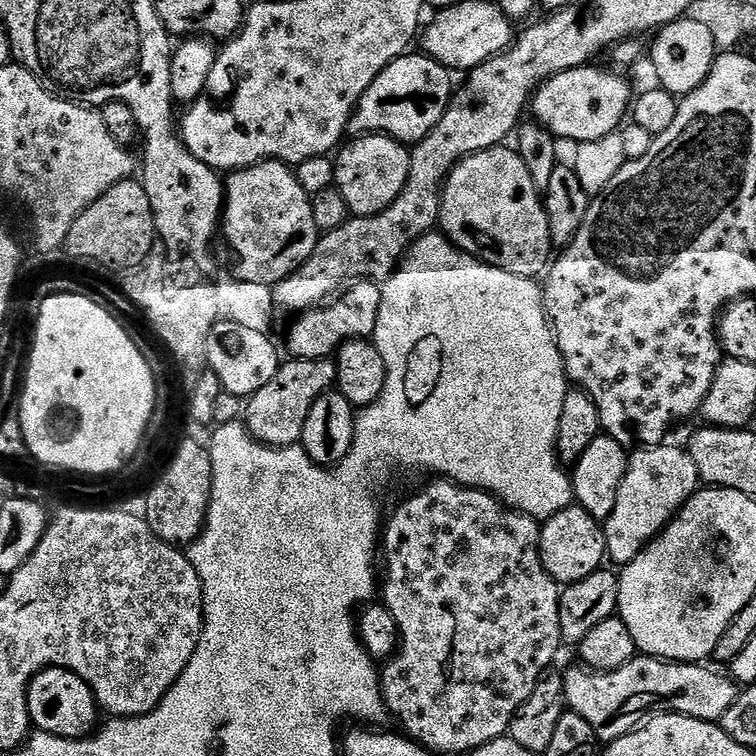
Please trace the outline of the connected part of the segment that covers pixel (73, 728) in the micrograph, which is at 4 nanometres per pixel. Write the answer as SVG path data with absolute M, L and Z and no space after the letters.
M46 668L28 685L28 719L35 727L37 724L40 732L67 740L83 740L97 731L99 716L102 712L87 680L68 668Z

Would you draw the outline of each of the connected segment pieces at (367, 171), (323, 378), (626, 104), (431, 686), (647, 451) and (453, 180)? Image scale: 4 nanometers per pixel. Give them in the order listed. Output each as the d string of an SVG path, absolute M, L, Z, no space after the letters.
M373 132L349 139L339 152L340 157L337 155L334 160L334 184L342 198L346 198L352 216L377 216L392 205L398 194L402 194L402 186L406 186L406 178L410 178L412 154L409 145L382 132Z
M285 359L278 374L274 374L274 378L270 378L270 382L262 386L262 390L247 397L242 423L257 444L266 444L270 448L291 448L299 445L302 430L306 426L306 414L310 414L310 406L314 406L316 399L335 384L336 365L331 359Z
M571 68L549 76L536 89L530 100L530 112L553 136L564 140L576 140L580 144L606 138L625 123L634 100L634 91L616 72L604 68Z
M436 478L433 484L428 484L421 490L417 496L412 496L409 500L404 500L396 508L396 513L392 517L387 517L386 523L382 528L382 560L388 563L388 573L383 573L382 576L382 603L384 607L392 611L392 617L396 623L397 631L402 637L402 650L397 651L395 655L387 661L388 664L382 668L382 691L384 693L384 702L389 713L392 712L398 719L404 723L403 731L407 733L411 739L416 743L424 745L425 748L436 752L464 752L470 754L476 748L486 746L490 742L501 739L511 729L512 719L514 714L518 714L518 710L522 706L522 702L526 702L526 698L530 698L530 694L534 694L534 686L540 677L545 672L553 667L552 659L559 654L562 649L562 641L560 638L560 594L562 591L561 585L557 584L554 578L550 578L550 574L546 570L546 566L542 566L542 558L540 557L540 529L542 527L541 521L535 520L533 516L528 516L525 512L517 512L508 507L507 504L502 503L501 500L496 499L491 492L484 492L481 488L466 488L462 484L455 483L447 478Z
M670 444L644 446L629 455L628 469L622 486L618 486L614 510L602 524L607 559L617 566L638 558L641 550L668 527L672 517L701 487L698 466L694 466L692 455L683 447L671 448Z
M508 146L475 152L473 156L467 156L453 168L448 179L444 181L440 197L439 227L443 235L456 247L463 248L472 256L481 256L487 263L515 276L539 277L539 272L541 271L541 275L549 267L550 257L554 252L551 222L548 220L541 189L536 187L534 178L530 176L526 162L522 162L519 151L512 149L511 152Z

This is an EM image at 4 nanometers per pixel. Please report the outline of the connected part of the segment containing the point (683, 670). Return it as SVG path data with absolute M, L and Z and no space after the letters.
M637 655L612 672L579 667L563 673L564 698L571 711L590 722L600 742L611 742L636 731L655 712L719 722L738 695L736 681L727 675L719 676L688 662L658 660L655 656Z

